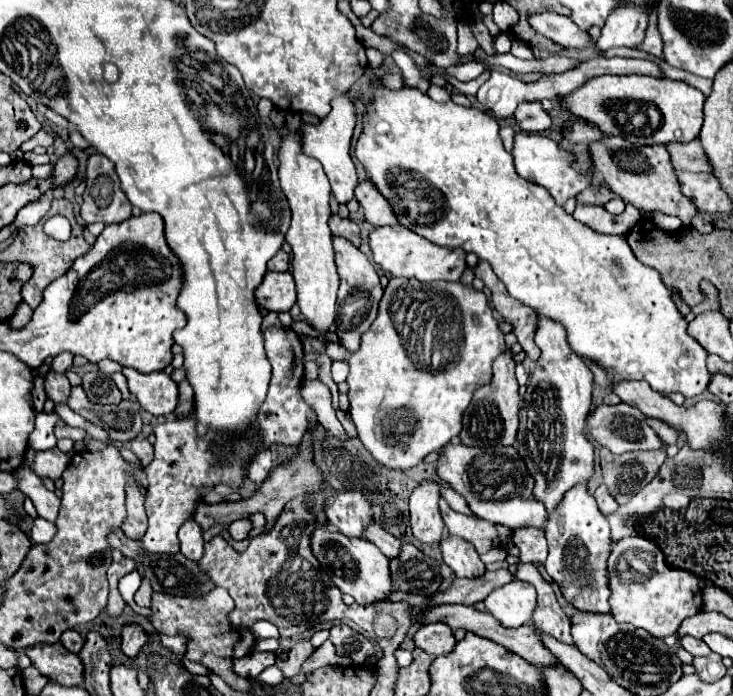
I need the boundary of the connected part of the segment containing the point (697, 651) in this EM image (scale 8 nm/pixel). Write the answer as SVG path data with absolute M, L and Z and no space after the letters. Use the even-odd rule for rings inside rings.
M684 636L684 638L680 638L680 646L686 648L692 656L708 656L708 654L710 654L710 648L708 648L702 640L692 638L692 636Z

